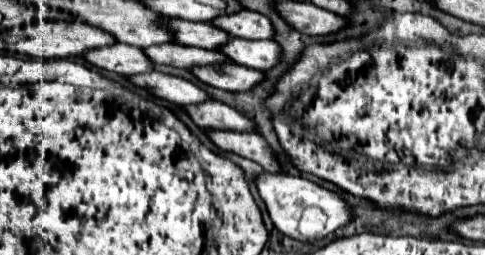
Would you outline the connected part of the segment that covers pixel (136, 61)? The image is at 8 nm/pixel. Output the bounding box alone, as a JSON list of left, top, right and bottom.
[84,44,154,76]

